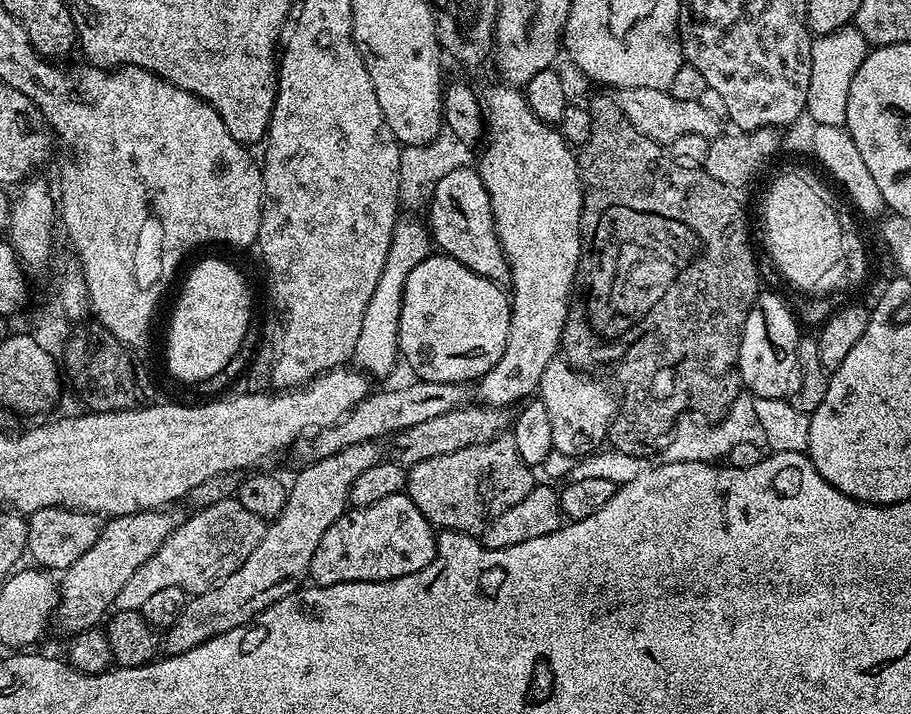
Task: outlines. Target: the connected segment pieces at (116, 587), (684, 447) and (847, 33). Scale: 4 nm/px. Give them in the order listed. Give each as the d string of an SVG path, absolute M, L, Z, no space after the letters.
M172 510L111 517L103 525L98 542L94 542L94 546L90 546L90 550L86 550L86 554L74 562L74 566L63 569L64 581L61 579L58 584L58 603L54 613L55 623L60 623L61 630L75 634L97 627L109 615L108 607L111 609L115 605L118 593L134 575L134 570L138 570L154 555L158 546L166 542L177 523L178 516Z
M741 394L728 407L727 412L723 413L715 422L705 422L703 419L693 418L688 414L681 416L668 438L668 443L658 453L659 463L716 462L727 457L728 452L734 450L734 446L740 445L741 442L750 442L753 446L767 449L766 433L762 430L761 423L758 422L754 404L751 395Z
M855 26L839 28L825 36L816 36L812 41L810 58L810 90L808 91L807 115L812 115L813 125L845 127L848 122L846 106L850 98L850 82L858 74L858 66L867 58L870 45Z

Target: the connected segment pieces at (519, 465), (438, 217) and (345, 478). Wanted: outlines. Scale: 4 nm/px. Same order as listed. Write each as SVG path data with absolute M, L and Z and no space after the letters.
M505 434L485 444L471 444L462 450L454 450L454 454L438 454L438 458L426 458L426 462L411 465L406 472L406 494L437 529L483 534L498 514L510 510L510 506L518 506L518 502L530 494L534 487L532 472L530 465L522 462L511 435Z
M469 166L446 174L432 186L428 202L426 224L435 247L437 244L440 247L437 249L443 255L462 262L462 266L474 270L474 274L503 285L509 279L510 265L496 233L490 194L482 182L479 171Z
M367 440L354 446L346 446L346 450L330 454L330 458L305 463L303 465L305 468L293 478L292 482L290 481L285 505L276 518L265 527L262 542L254 546L254 554L250 554L250 558L246 558L246 562L242 562L242 566L234 570L234 574L230 574L230 578L226 578L223 584L189 599L186 610L182 610L178 622L174 622L174 626L170 626L163 633L163 651L169 656L186 654L186 650L194 650L194 646L202 646L202 642L210 642L210 638L218 638L218 634L226 634L238 626L249 624L258 614L262 614L262 610L274 606L274 602L286 598L291 592L298 591L309 579L310 558L314 558L314 550L318 550L322 534L326 534L326 530L330 530L330 526L334 526L334 522L338 522L340 515L349 507L348 495L352 484L358 479L358 474L380 463L382 459L380 447L377 441Z

